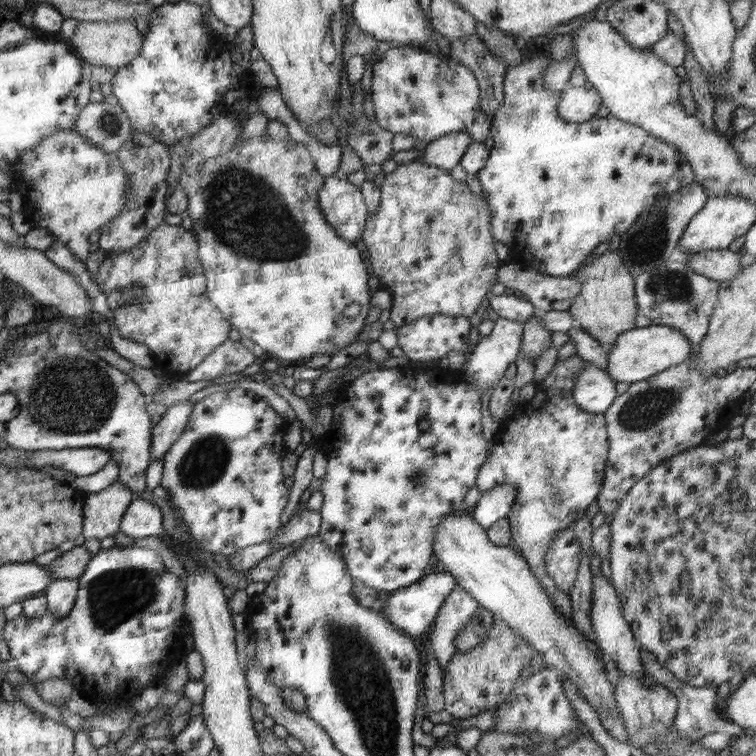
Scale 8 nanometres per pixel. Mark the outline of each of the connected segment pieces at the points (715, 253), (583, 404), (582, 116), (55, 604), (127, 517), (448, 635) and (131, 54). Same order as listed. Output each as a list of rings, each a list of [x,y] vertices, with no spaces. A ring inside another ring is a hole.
[[[730,249],[707,250],[690,253],[685,262],[696,274],[721,283],[736,278],[743,270],[740,257]]]
[[[587,362],[575,384],[575,402],[584,412],[604,414],[618,398],[616,381],[598,365]]]
[[[566,87],[560,98],[558,114],[564,121],[581,124],[596,118],[596,114],[603,105],[603,97],[592,88]]]
[[[55,579],[44,596],[47,608],[52,616],[66,618],[78,599],[79,580]]]
[[[135,497],[123,516],[121,529],[123,534],[134,539],[146,537],[162,537],[166,532],[163,528],[162,510],[155,501]]]
[[[457,587],[449,598],[439,608],[436,615],[436,623],[430,634],[430,646],[436,661],[442,668],[451,663],[451,659],[457,654],[455,638],[456,632],[464,628],[474,618],[478,609],[478,602],[466,589]]]
[[[133,19],[114,20],[114,22],[79,22],[69,44],[76,50],[79,57],[88,60],[90,66],[96,65],[106,69],[124,67],[139,56],[143,49],[144,35],[136,27]]]

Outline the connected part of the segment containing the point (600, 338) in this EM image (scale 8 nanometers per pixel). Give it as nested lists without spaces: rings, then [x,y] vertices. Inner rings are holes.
[[[609,248],[591,262],[586,260],[572,275],[580,282],[580,293],[568,311],[577,326],[607,349],[623,332],[636,328],[635,318],[640,312],[635,296],[635,277],[617,249]]]

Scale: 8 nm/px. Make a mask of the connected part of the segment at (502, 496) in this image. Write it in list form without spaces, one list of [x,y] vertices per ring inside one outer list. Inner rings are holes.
[[[510,483],[502,484],[481,493],[478,504],[469,513],[488,530],[498,520],[508,516],[514,500],[516,500],[516,487]]]

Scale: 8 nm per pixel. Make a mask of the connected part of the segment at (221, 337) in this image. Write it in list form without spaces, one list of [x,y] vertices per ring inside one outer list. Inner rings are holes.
[[[164,220],[156,230],[150,232],[150,236],[140,241],[138,247],[119,253],[108,252],[100,264],[96,284],[107,296],[108,306],[114,314],[114,324],[121,336],[148,346],[155,361],[154,368],[162,368],[166,374],[186,374],[194,370],[206,356],[228,340],[231,322],[224,318],[206,296],[206,277],[196,254],[196,238],[191,230],[184,230],[181,225],[170,226]],[[132,286],[142,288],[140,302],[120,306],[122,290],[130,289]]]

